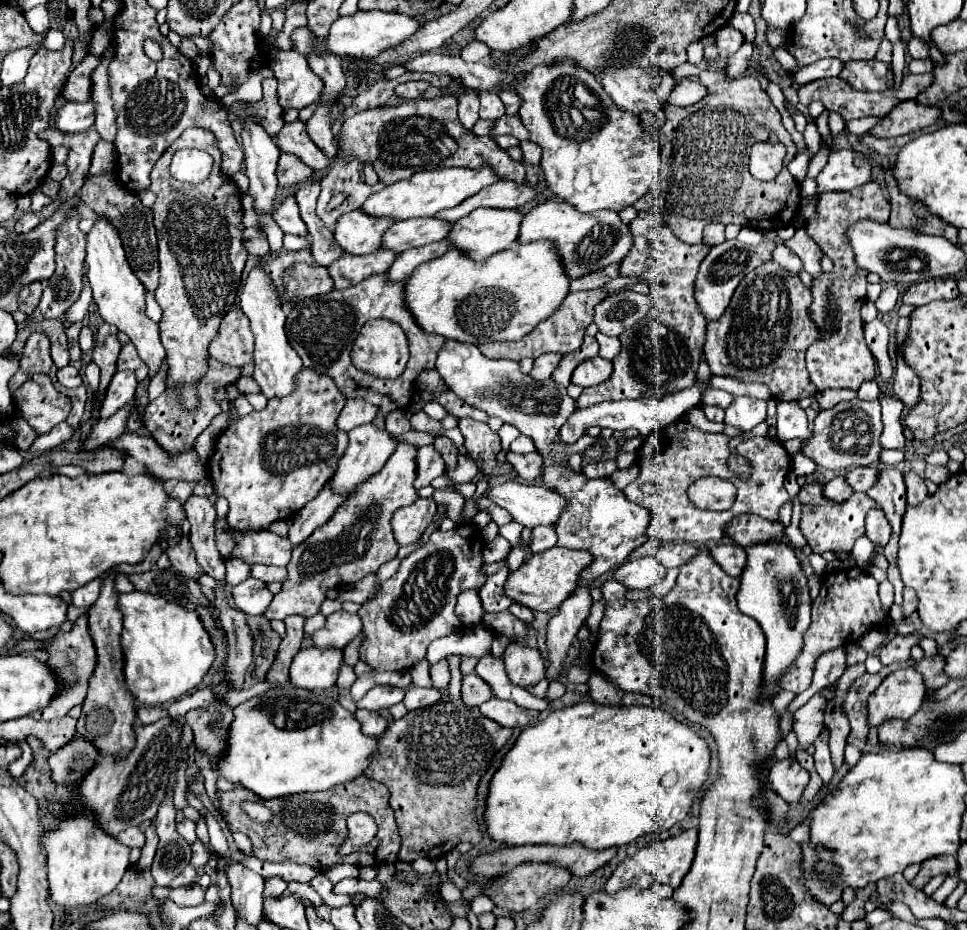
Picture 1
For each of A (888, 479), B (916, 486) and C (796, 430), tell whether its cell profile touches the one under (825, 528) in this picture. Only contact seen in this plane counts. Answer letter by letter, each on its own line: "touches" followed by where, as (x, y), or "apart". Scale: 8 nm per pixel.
A: touches (872, 499)
B: apart
C: apart

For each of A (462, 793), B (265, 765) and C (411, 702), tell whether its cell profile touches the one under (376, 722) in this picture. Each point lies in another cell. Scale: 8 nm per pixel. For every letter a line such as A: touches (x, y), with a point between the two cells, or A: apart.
A: touches (383, 732)
B: touches (361, 728)
C: apart

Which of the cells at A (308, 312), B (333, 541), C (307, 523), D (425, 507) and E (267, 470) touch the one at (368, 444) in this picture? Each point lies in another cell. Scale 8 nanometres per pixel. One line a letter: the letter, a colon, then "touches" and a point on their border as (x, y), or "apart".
A: touches (375, 426)
B: touches (375, 472)
C: touches (336, 493)
D: apart
E: touches (341, 456)

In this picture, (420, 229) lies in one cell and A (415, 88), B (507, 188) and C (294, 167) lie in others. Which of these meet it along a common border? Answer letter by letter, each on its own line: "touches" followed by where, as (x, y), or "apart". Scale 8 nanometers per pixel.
A: apart
B: touches (443, 219)
C: apart

